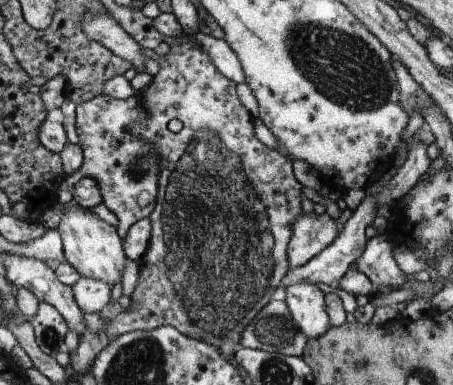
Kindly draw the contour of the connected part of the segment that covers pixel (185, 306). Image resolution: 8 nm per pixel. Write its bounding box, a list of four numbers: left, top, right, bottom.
[109,40,304,362]

